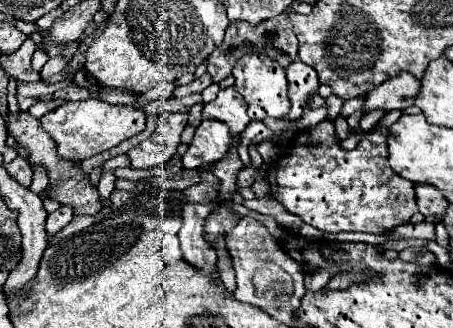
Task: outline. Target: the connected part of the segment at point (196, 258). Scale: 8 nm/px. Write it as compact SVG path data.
M185 203L181 209L183 227L179 231L183 259L201 269L205 275L213 275L217 263L215 249L205 241L205 229L203 229L209 213L211 209L207 205Z

